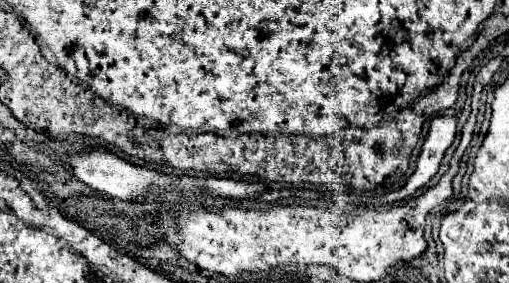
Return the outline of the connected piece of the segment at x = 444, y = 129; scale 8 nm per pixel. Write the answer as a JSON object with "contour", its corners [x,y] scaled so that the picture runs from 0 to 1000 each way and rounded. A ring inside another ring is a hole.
{"contour":[[[866,406],[862,420],[847,428],[839,491],[831,505],[827,548],[823,548],[823,569],[819,569],[819,597],[800,633],[792,668],[784,682],[772,682],[776,710],[788,710],[788,703],[811,689],[819,668],[827,668],[831,654],[843,647],[843,633],[859,611],[874,534],[890,512],[894,470],[898,470],[898,413]]]}

